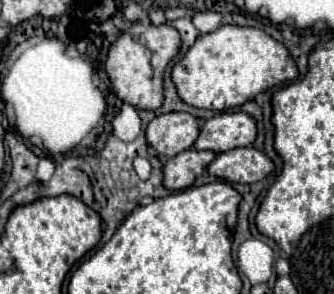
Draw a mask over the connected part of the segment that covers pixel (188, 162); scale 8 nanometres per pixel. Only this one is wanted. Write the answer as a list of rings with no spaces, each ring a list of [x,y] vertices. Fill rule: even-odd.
[[[183,150],[163,164],[163,186],[167,190],[189,188],[205,166],[215,158],[211,150]]]

